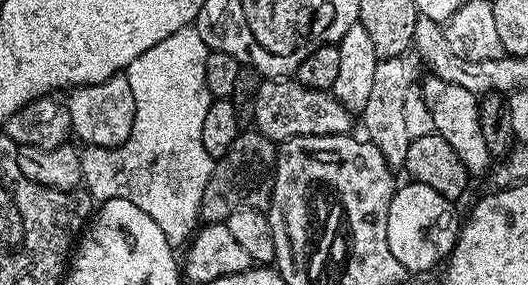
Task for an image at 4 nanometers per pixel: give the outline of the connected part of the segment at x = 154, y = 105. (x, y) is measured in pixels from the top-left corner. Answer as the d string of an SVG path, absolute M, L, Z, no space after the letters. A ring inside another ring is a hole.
M192 25L174 31L174 35L166 35L166 39L154 43L150 51L142 51L142 55L138 55L138 59L134 59L126 70L136 104L130 135L121 145L111 148L88 147L80 154L83 188L88 188L97 197L97 202L103 203L111 197L130 199L134 207L142 207L142 211L146 211L146 215L150 215L150 219L162 227L162 235L166 235L174 247L181 246L195 234L201 220L200 208L204 205L204 195L208 191L214 168L214 158L208 154L206 147L202 147L202 122L214 100L206 83L209 52L204 37L198 35Z

